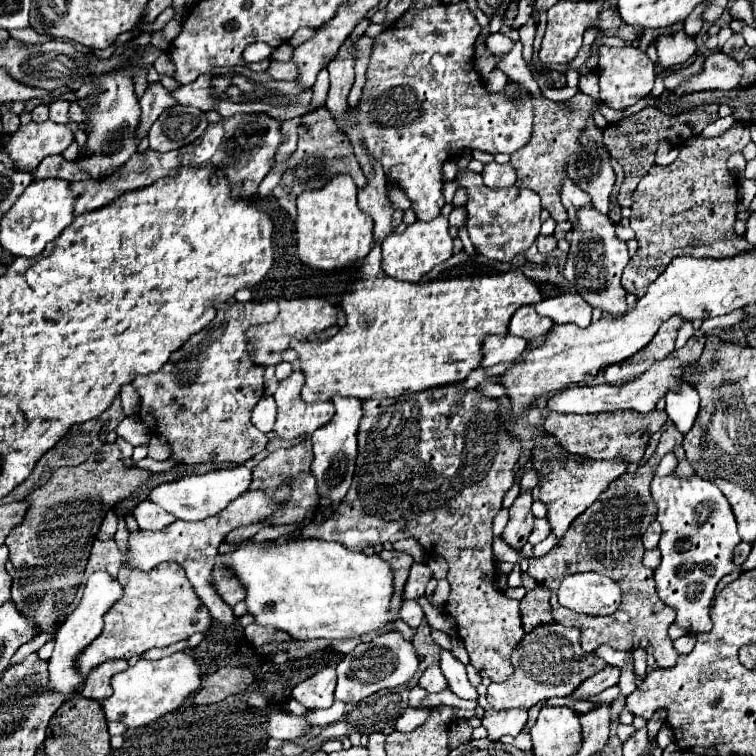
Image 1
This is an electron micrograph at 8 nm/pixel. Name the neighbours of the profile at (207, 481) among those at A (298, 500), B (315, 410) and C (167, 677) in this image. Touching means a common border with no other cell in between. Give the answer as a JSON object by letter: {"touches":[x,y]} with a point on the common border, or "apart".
{"A":{"touches":[251,478]},"B":"apart","C":"apart"}

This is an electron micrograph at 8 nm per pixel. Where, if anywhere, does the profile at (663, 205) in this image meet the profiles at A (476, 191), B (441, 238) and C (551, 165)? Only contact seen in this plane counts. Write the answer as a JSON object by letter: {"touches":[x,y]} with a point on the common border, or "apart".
{"A":"apart","B":"apart","C":"apart"}

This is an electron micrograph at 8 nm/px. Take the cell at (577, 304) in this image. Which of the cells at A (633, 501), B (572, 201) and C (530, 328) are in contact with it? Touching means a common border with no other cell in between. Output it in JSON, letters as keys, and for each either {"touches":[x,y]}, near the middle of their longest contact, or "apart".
{"A":"apart","B":"apart","C":{"touches":[543,315]}}

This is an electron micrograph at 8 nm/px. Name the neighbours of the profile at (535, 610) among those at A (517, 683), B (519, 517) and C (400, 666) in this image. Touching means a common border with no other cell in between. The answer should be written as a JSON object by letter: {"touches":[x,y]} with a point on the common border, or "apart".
{"A":{"touches":[538,625]},"B":"apart","C":"apart"}

